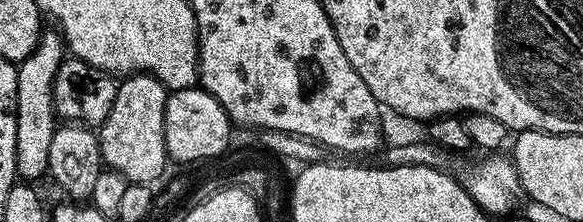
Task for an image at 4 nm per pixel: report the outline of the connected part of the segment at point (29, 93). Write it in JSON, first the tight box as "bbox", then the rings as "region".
{"bbox":[16,28,64,183],"region":[[[57,28],[43,32],[32,55],[18,65],[16,91],[16,174],[23,182],[38,183],[48,173],[48,151],[52,148],[52,135],[56,128],[54,112],[54,80],[64,59],[64,42]]]}

